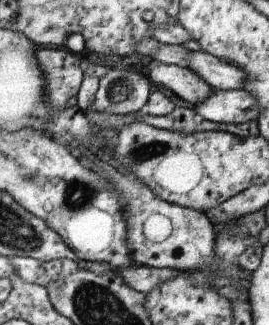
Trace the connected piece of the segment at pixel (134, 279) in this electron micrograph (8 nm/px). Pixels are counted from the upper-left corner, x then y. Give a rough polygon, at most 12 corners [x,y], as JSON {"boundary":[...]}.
{"boundary":[[137,265],[119,273],[146,295],[182,271]]}

